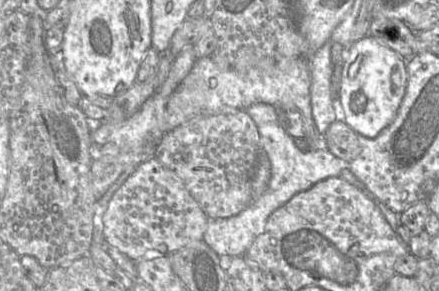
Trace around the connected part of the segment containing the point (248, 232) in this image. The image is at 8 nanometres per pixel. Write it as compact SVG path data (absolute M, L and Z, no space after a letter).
M254 103L245 109L255 122L260 135L261 150L264 150L271 163L271 177L267 189L253 200L247 208L228 218L210 219L204 233L204 241L222 259L243 256L254 240L264 231L270 214L287 203L294 195L311 188L319 181L340 176L348 162L333 155L327 148L312 148L301 151L280 125L277 108L266 103Z

